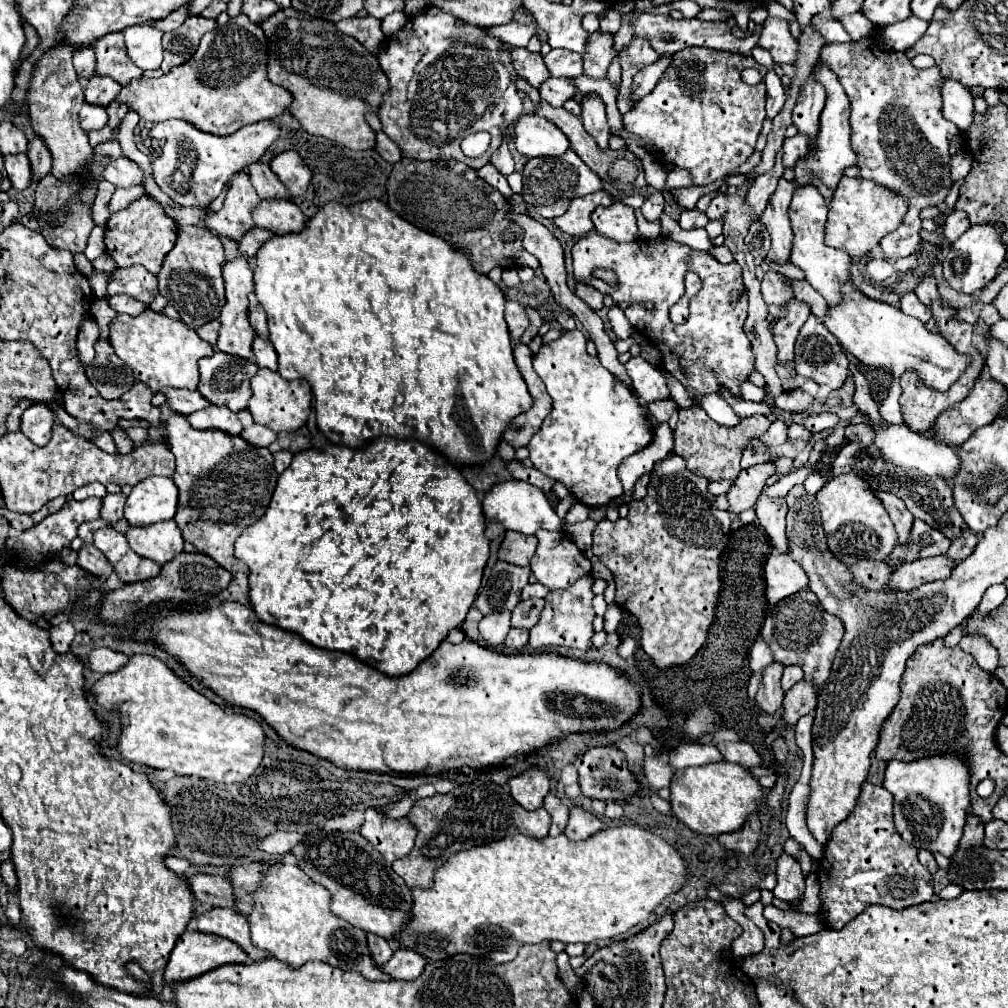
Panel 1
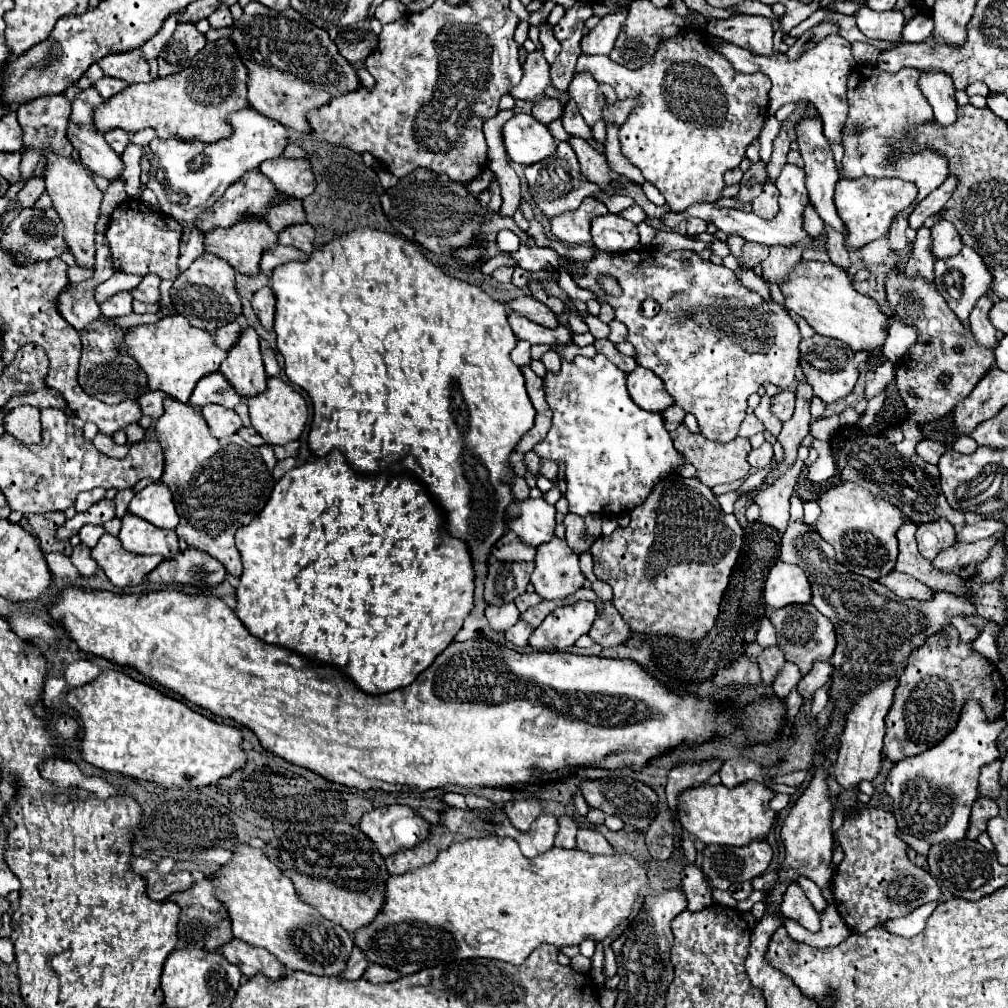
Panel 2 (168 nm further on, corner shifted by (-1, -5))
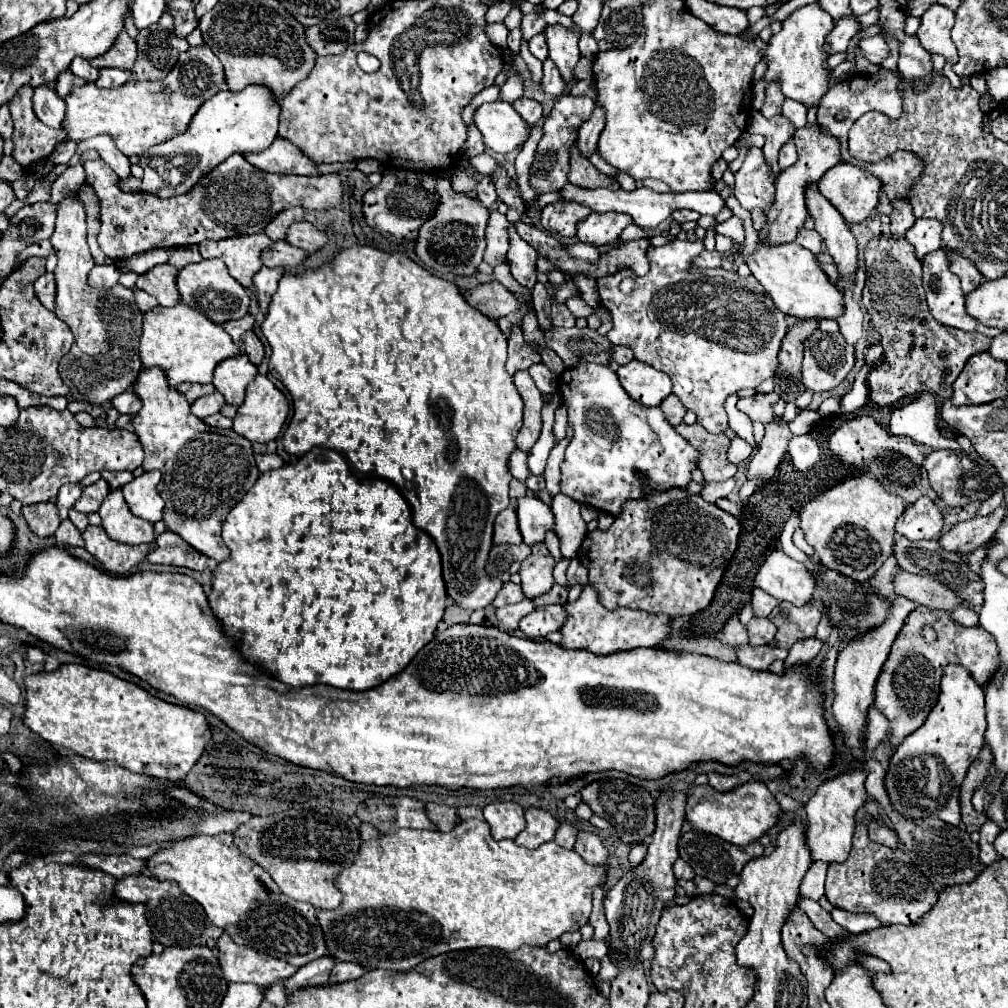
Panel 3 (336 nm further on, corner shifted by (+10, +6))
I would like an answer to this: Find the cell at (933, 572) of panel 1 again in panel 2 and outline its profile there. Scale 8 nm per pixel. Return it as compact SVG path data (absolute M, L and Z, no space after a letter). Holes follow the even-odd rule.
M994 537L974 543L954 543L952 549L944 549L932 561L932 565L940 573L952 573L960 579L968 579L974 573L976 563L986 559L986 551L990 551L992 545L994 545Z

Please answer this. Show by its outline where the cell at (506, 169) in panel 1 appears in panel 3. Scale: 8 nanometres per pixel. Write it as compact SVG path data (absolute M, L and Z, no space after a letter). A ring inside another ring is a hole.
M445 178L437 180L437 194L439 194L439 206L435 214L419 228L415 254L427 268L439 274L473 276L483 260L485 226L489 220L489 212L479 200L467 198L455 192L453 188L447 188Z

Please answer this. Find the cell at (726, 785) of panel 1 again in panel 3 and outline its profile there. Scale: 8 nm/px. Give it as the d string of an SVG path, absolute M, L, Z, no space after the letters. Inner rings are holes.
M755 780L743 784L727 794L717 792L711 786L695 786L691 804L687 810L687 820L697 830L715 834L735 846L747 846L747 844L759 840L769 828L773 828L779 822L781 816L783 816L783 810L779 808L775 796L769 792L769 788L763 782L755 782Z

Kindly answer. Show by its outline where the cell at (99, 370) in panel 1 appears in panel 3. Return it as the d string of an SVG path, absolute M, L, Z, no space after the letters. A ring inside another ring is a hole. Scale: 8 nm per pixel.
M75 194L59 204L51 246L59 260L55 268L55 316L67 323L75 336L73 348L59 362L59 374L71 390L71 398L77 396L87 400L91 406L103 406L123 390L129 390L141 370L139 340L143 314L135 304L133 292L125 286L91 288L87 284L87 272L95 266L95 260L87 246L83 204Z

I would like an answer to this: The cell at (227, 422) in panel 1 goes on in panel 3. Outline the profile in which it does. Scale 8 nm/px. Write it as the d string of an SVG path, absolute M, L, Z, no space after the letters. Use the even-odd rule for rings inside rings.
M215 390L215 394L205 394L201 398L197 398L193 404L191 404L191 412L197 416L197 418L205 418L205 416L211 416L215 412L221 410L223 406L223 396Z

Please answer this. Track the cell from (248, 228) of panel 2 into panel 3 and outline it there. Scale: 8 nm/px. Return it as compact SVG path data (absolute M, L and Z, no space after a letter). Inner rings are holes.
M267 234L225 238L223 242L201 242L199 252L203 258L219 258L229 268L229 274L241 282L243 288L253 288L253 276L261 270L261 252L273 242Z

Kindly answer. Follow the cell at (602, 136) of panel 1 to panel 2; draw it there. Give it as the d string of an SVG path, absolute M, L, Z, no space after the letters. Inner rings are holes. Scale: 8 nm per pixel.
M588 73L574 75L570 87L570 97L576 101L584 121L592 127L596 121L602 119L602 107L604 107L604 95L594 79L590 79Z

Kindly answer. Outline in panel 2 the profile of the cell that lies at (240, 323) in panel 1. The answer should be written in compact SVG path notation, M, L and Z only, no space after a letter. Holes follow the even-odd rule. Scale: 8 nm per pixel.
M250 325L244 327L238 337L238 345L228 351L220 365L220 371L234 385L234 389L242 393L242 397L250 397L266 389L268 375L264 371L258 341L258 333Z

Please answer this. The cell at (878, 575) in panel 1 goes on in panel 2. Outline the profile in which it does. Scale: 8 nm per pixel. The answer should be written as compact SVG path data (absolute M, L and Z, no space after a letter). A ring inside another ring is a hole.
M890 571L888 575L884 575L882 579L878 579L882 585L886 585L894 595L902 597L902 599L922 599L922 601L928 601L932 597L932 589L926 587L924 583L920 583L918 579L906 575L906 573L900 573L900 571Z

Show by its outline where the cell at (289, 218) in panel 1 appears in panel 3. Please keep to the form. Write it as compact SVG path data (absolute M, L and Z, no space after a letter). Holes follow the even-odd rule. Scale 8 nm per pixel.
M297 222L295 226L289 228L287 242L291 246L303 248L307 252L317 252L317 250L321 250L329 242L329 238L327 238L325 232L317 230L313 224L309 224L309 222Z

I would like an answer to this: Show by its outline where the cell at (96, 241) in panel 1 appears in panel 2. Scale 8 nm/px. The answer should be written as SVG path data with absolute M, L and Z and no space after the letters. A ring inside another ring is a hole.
M80 265L68 267L68 277L70 277L72 283L88 281L88 279L92 279L92 275L94 275L94 269L92 267L80 267Z

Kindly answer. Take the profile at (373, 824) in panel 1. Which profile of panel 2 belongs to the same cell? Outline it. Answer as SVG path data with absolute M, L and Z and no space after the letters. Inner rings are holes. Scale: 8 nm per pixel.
M388 805L364 813L360 831L374 841L382 857L390 857L424 841L428 823L406 805Z

